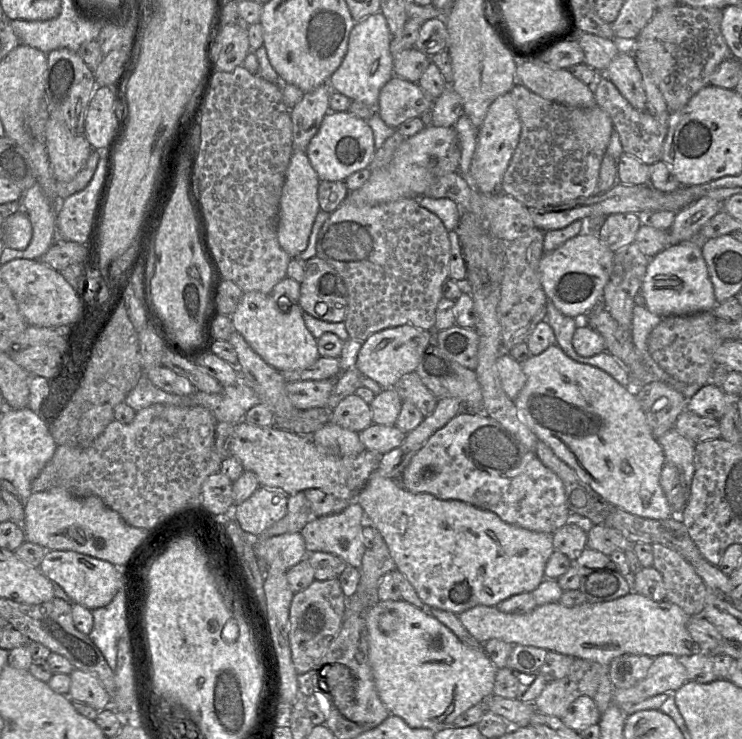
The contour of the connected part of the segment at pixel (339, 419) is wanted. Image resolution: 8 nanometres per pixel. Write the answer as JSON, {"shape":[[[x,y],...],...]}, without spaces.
{"shape":[[[356,393],[348,395],[335,407],[330,422],[359,433],[372,424],[370,404]]]}

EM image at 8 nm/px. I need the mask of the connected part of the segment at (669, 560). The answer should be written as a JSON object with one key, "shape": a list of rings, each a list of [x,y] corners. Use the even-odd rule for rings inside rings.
{"shape":[[[652,544],[653,567],[663,578],[665,600],[678,605],[689,616],[702,616],[709,593],[693,566],[678,552]]]}

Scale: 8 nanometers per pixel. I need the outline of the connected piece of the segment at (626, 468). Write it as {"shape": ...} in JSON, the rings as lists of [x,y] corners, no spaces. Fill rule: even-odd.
{"shape":[[[556,343],[519,364],[527,380],[513,402],[522,420],[538,439],[548,444],[558,458],[573,468],[607,502],[644,518],[661,520],[672,517],[659,482],[666,463],[664,451],[651,431],[636,394],[601,368],[571,359]]]}

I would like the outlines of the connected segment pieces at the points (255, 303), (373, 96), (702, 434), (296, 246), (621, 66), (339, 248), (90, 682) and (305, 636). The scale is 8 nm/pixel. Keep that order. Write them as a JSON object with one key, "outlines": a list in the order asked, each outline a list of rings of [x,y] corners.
{"outlines":[[[[250,291],[244,292],[231,320],[235,331],[269,366],[277,371],[294,371],[309,368],[320,357],[317,341],[306,328],[302,313],[298,303],[281,311],[271,294]]],[[[381,12],[356,22],[349,35],[346,55],[338,69],[328,79],[329,88],[352,101],[376,109],[381,88],[394,76],[394,57],[390,52],[391,40],[387,20]]],[[[688,409],[678,417],[675,429],[695,444],[721,438],[719,420],[701,417]]],[[[293,150],[285,174],[277,221],[277,240],[291,258],[297,257],[307,247],[313,222],[320,210],[317,198],[319,183],[318,175],[306,154]]],[[[620,50],[605,72],[600,72],[616,86],[619,92],[637,110],[646,110],[646,94],[641,73],[629,50]]],[[[349,194],[341,204],[330,213],[321,227],[316,242],[316,257],[332,266],[344,281],[348,292],[348,307],[344,319],[349,339],[363,343],[370,335],[386,328],[412,325],[423,330],[432,330],[435,325],[435,312],[438,302],[443,297],[442,286],[449,279],[450,241],[448,231],[442,221],[432,212],[421,207],[413,198],[405,198],[381,204],[355,204],[349,200]]],[[[74,669],[70,674],[70,680],[71,685],[67,696],[71,700],[85,703],[97,711],[102,711],[109,705],[109,694],[90,674]]],[[[338,578],[325,581],[315,579],[306,589],[294,593],[289,611],[289,644],[298,675],[312,670],[326,653],[340,630],[345,609],[346,596]]]]}

